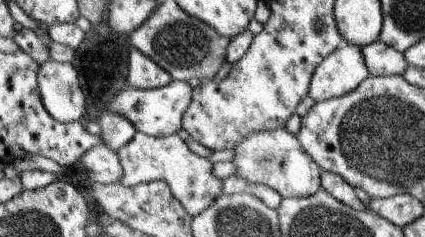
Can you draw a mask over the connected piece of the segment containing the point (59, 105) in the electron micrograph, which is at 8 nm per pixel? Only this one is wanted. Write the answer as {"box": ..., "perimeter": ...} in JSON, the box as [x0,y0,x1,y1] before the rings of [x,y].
{"box":[36,57,84,124],"perimeter":[[[48,57],[38,65],[36,71],[36,82],[38,85],[40,102],[46,112],[62,124],[79,121],[84,114],[84,95],[78,86],[77,74],[71,63],[61,63]]]}

